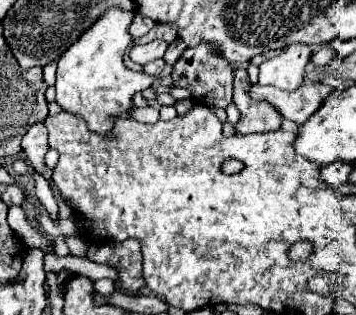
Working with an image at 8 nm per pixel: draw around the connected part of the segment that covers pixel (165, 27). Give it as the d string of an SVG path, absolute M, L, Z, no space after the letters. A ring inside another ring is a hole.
M156 24L146 35L141 38L135 39L136 45L143 45L155 39L162 39L167 43L172 43L177 39L177 28L173 24Z

